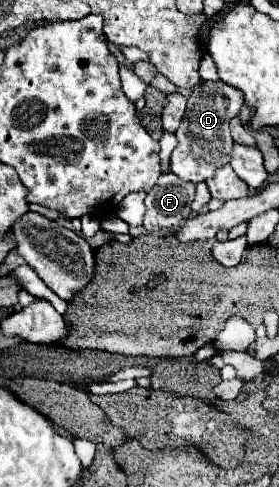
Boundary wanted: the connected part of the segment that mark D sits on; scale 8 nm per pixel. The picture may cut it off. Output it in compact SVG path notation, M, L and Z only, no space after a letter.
M201 81L191 89L187 99L187 111L179 129L175 131L179 145L171 153L171 171L181 179L199 183L213 177L217 167L229 163L233 139L229 135L229 121L239 113L243 105L243 93L223 81Z

